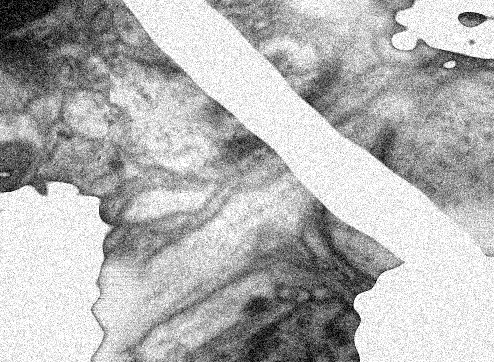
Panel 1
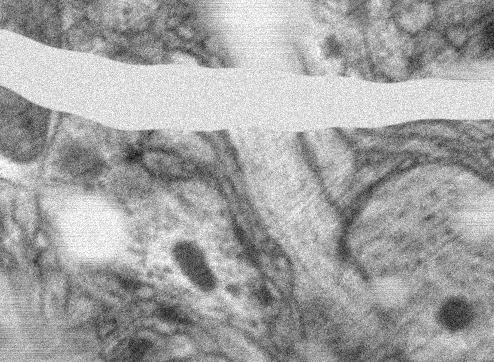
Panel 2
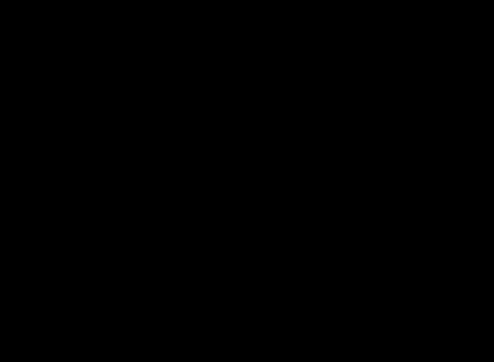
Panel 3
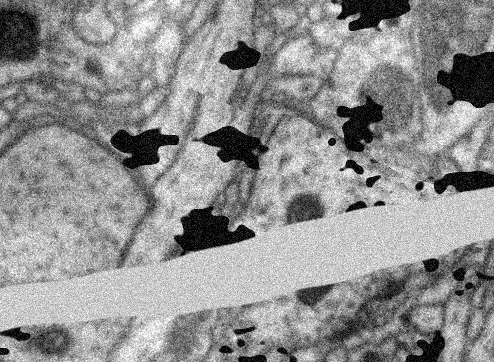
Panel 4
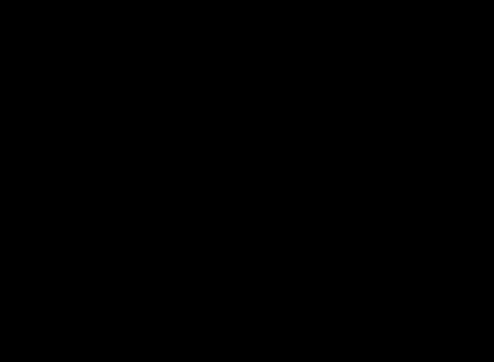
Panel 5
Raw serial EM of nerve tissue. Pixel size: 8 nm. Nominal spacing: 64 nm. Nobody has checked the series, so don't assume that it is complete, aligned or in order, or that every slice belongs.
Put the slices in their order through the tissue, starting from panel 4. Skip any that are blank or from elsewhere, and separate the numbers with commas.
4, 2, 1

